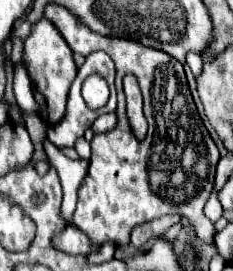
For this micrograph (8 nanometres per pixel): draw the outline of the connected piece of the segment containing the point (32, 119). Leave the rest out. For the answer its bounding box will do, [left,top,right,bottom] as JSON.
[21,112,47,162]

